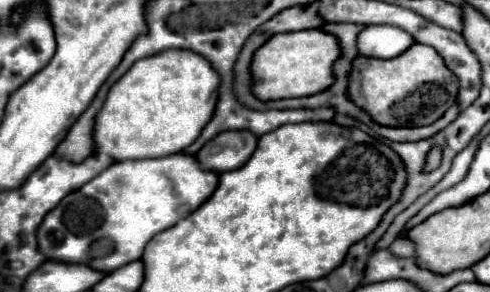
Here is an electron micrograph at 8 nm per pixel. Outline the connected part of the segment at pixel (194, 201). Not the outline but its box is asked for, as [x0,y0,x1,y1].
[37,153,219,273]

